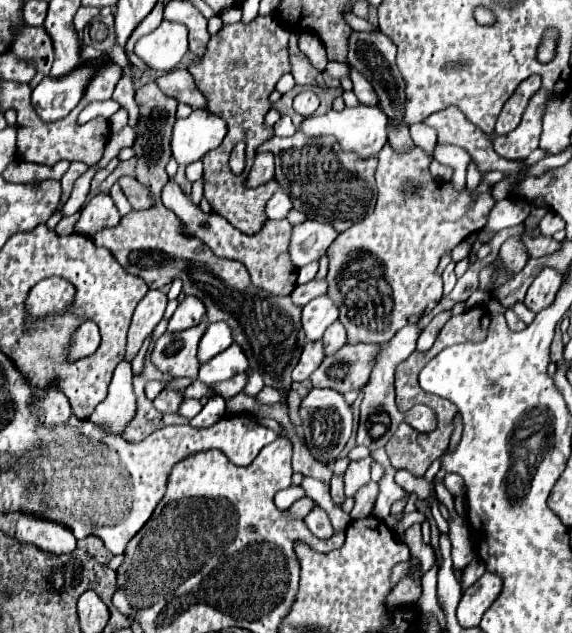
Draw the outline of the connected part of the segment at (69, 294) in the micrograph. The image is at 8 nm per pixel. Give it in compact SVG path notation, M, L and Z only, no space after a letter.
M47 278L41 280L27 298L27 310L35 318L43 318L45 314L55 314L67 310L75 298L75 288L63 278Z

